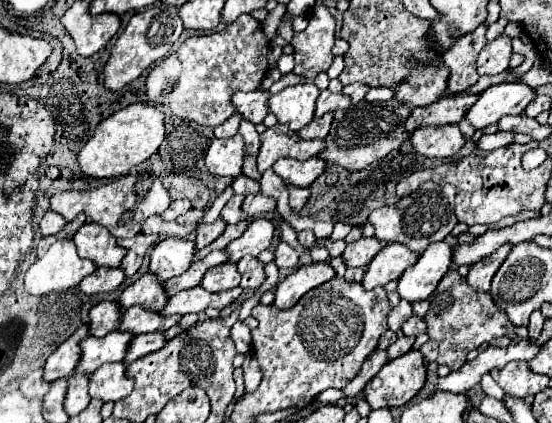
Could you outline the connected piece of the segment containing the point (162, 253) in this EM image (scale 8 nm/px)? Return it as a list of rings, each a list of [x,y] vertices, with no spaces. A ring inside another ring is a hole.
[[[164,239],[154,245],[148,269],[158,277],[160,283],[166,283],[168,279],[182,275],[190,267],[194,253],[196,247],[192,241]]]

